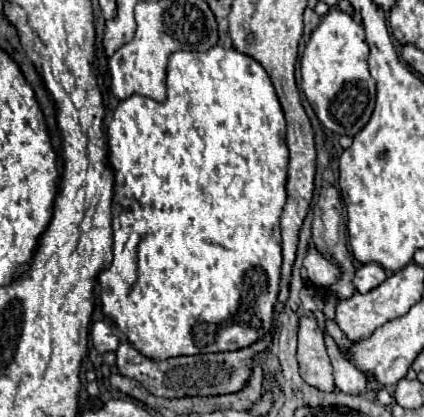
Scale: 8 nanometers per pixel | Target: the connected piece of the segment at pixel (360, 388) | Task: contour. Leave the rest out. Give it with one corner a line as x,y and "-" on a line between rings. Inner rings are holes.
326,335
326,347
328,347
332,367
334,367
336,387
340,391
352,393
352,395
364,393
366,391
366,377
340,355
340,351
336,349
336,343
334,343
334,339
330,335

